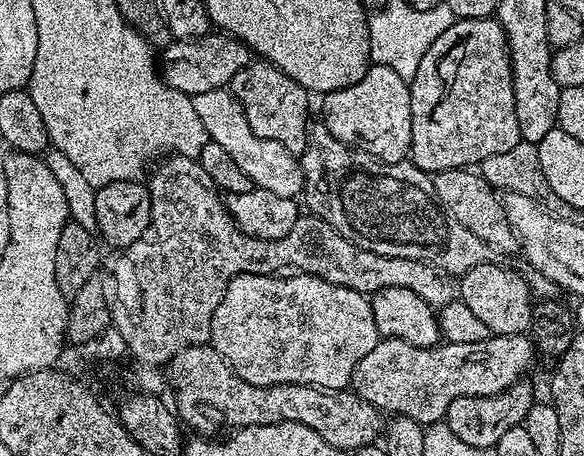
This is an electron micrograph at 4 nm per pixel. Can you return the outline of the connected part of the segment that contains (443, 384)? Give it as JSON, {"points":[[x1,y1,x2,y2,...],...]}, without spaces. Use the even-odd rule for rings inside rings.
{"points":[[497,334,485,340,477,340,477,344,444,341,437,346,418,346,405,340,385,338,377,344,377,348,373,348,373,352,369,352,369,356,360,360,357,368,353,368,350,389,361,396,361,400,373,404,380,412,388,415,412,418,420,424,442,422,453,400,461,396,493,396,509,388,526,375,523,373,530,368,534,358,537,358,535,343,527,334]]}

